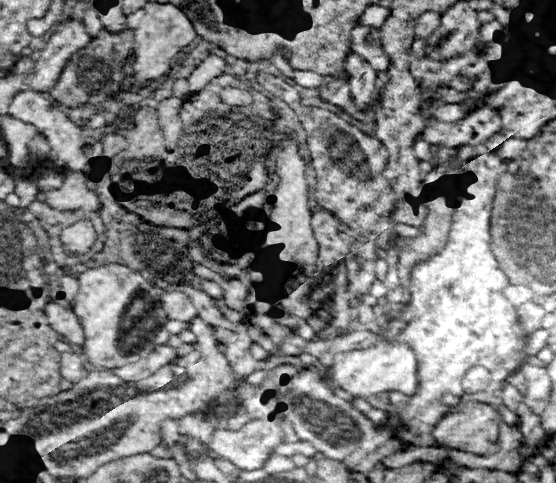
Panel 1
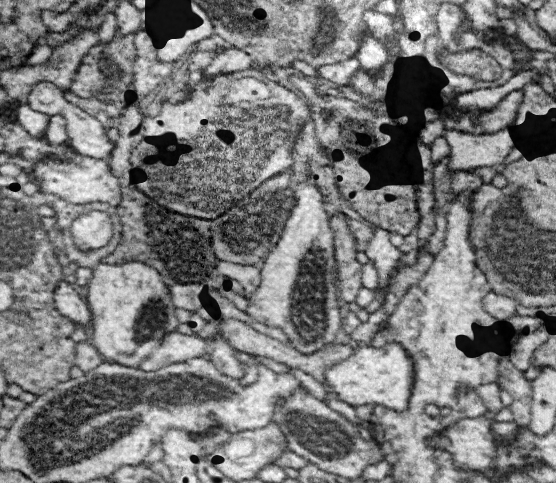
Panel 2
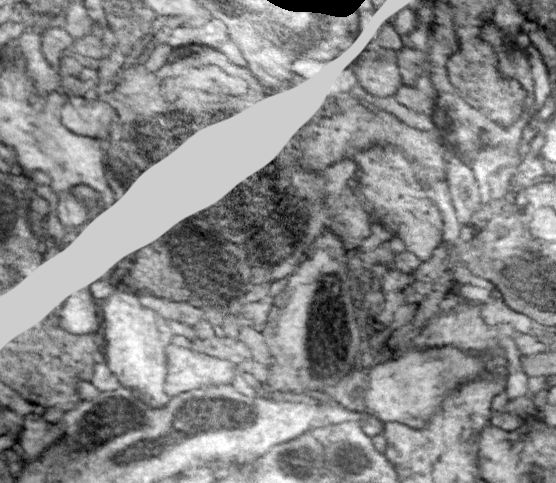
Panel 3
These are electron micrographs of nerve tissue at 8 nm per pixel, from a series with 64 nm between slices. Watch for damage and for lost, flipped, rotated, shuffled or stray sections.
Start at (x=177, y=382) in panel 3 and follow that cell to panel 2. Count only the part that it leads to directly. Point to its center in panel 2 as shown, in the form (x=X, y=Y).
(x=177, y=348)

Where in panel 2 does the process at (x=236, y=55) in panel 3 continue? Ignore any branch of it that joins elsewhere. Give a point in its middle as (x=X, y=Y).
(x=228, y=61)

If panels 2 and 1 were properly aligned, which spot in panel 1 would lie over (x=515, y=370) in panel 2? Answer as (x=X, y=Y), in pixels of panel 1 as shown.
(x=530, y=360)

